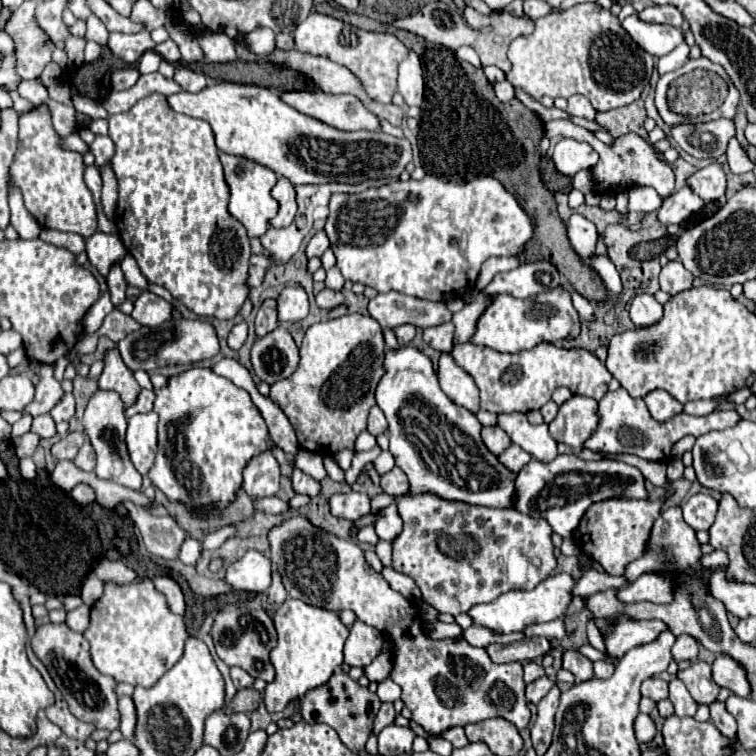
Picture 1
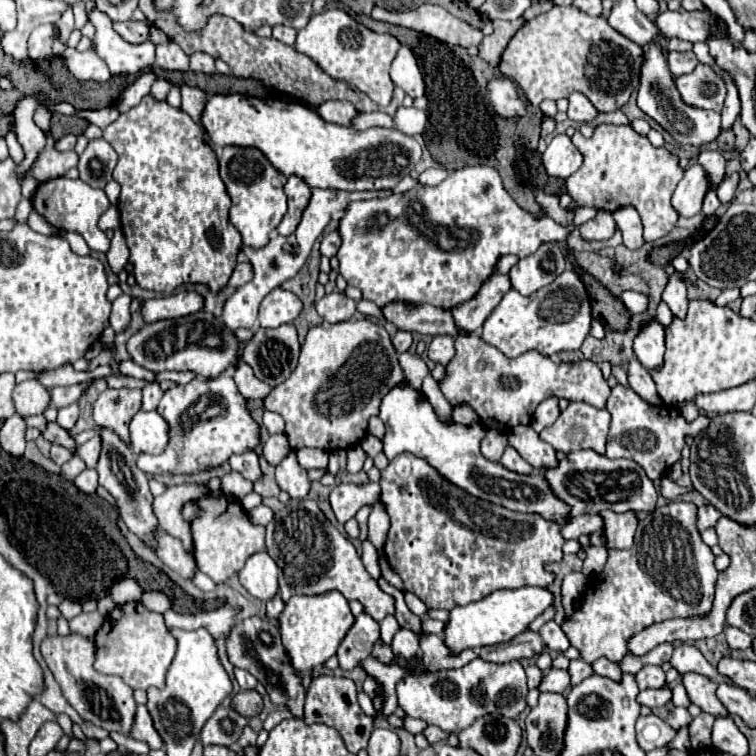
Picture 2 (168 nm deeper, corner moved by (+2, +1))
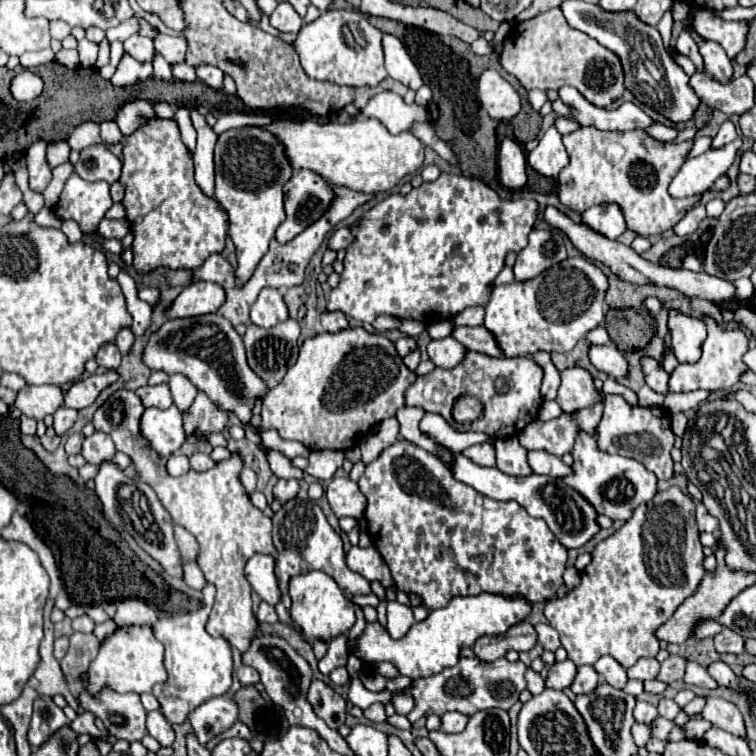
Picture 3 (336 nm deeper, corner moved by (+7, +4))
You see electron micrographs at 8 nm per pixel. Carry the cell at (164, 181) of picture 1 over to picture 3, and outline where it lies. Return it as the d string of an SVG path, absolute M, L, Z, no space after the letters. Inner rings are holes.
M154 118L146 126L138 128L124 140L124 164L120 182L126 186L124 206L126 218L134 230L134 268L138 272L150 272L160 266L166 268L194 268L200 266L210 254L222 252L226 240L226 212L216 200L206 198L194 182L192 154L186 150L178 124L174 120Z

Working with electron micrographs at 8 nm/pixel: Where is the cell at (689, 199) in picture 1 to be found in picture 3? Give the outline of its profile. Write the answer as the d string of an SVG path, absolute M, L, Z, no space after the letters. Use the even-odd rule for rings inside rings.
M742 138L726 144L724 148L710 148L708 152L688 158L670 184L674 198L686 198L706 192L718 176L722 176L734 162L736 152L742 148Z

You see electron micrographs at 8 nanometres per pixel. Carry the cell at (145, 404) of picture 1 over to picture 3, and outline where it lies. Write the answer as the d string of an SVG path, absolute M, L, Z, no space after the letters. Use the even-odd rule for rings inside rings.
M160 384L160 386L144 386L136 390L138 398L142 400L142 404L146 408L154 406L154 408L170 408L172 406L172 396L170 396L170 388L168 384Z

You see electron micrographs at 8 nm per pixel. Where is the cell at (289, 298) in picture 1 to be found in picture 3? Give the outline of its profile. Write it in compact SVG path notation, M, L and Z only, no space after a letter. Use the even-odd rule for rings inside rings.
M264 288L250 308L250 320L260 328L270 328L288 318L288 308L276 288Z

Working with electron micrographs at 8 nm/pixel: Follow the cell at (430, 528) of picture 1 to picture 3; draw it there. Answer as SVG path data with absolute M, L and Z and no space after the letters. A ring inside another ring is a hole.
M398 440L384 448L380 456L366 466L358 486L368 500L364 512L368 536L388 564L396 588L406 594L418 594L428 610L444 608L454 596L474 596L482 592L500 596L520 594L530 604L536 604L554 598L556 590L564 584L562 574L566 570L568 550L550 534L542 518L532 518L514 500L492 500L472 486L458 482L440 458L408 440Z

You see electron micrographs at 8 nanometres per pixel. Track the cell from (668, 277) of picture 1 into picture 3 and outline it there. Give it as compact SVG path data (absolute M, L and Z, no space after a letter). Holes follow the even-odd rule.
M670 312L668 328L672 330L672 350L680 364L694 364L702 356L702 342L706 340L706 324L686 314Z

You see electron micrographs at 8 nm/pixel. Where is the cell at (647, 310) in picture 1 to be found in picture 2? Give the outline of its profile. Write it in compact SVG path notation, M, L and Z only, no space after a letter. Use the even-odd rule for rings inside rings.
M651 319L647 325L643 325L635 337L635 357L643 363L647 369L657 369L663 363L665 353L665 331L663 325L657 319Z

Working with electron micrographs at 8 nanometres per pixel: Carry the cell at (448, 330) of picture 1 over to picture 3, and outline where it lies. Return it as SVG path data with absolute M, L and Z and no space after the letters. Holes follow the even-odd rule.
M442 338L442 340L432 340L428 344L428 354L430 360L438 366L438 368L454 368L458 366L464 356L466 356L466 348L456 340L456 338Z

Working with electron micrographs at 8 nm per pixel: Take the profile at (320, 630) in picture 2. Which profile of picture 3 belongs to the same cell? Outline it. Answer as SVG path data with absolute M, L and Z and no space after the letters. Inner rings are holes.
M312 570L312 572L306 572L306 574L290 578L288 594L292 598L292 618L294 618L294 624L302 630L302 636L306 640L316 640L316 638L330 640L330 638L334 638L338 634L348 634L348 630L356 622L352 602L350 600L346 602L344 592L334 582L334 578L328 576L326 572Z

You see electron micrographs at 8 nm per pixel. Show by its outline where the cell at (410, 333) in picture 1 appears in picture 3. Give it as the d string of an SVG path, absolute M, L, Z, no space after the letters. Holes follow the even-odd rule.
M402 336L402 338L396 342L396 350L398 350L398 354L404 358L404 356L410 354L412 350L416 350L416 340L410 338L410 336Z

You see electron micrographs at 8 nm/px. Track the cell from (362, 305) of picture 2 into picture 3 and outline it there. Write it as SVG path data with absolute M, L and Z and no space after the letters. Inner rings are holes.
M378 316L374 322L372 322L372 328L376 328L378 332L384 332L384 330L392 330L400 324L400 320L396 318L390 318L390 316Z

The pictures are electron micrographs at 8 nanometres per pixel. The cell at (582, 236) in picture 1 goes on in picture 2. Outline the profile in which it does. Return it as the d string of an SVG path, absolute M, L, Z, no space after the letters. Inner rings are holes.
M599 211L595 219L583 223L583 225L579 227L581 237L583 237L585 241L593 241L593 239L609 239L609 237L613 235L615 229L617 229L617 227L615 227L615 221L613 221L611 213L607 213L607 211Z

